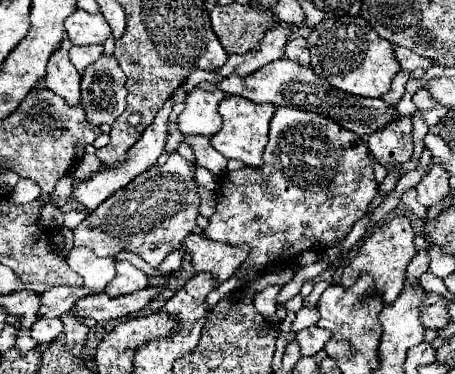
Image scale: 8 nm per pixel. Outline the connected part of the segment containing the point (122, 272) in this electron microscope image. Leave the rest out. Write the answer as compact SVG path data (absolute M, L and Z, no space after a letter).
M117 262L117 276L107 284L105 294L115 298L123 294L133 294L147 288L147 276L129 262Z

